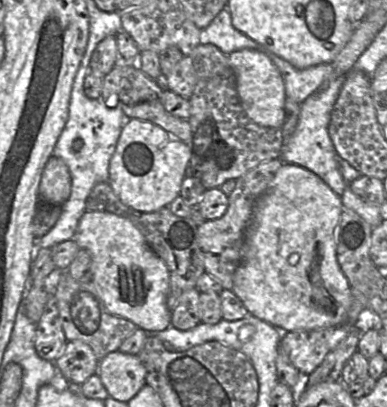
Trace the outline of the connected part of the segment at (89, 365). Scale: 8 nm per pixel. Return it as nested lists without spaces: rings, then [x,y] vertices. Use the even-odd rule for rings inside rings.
[[[68,341],[54,364],[58,373],[66,380],[82,385],[97,373],[99,360],[88,344],[82,341]]]

